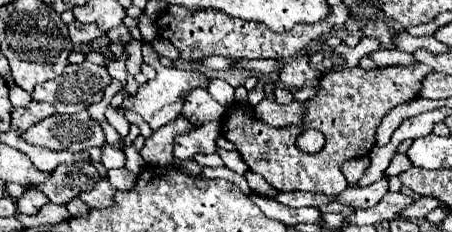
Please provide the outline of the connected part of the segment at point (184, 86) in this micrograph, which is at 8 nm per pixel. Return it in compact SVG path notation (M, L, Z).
M158 64L158 76L156 80L150 80L148 84L140 86L138 94L134 98L128 98L122 102L120 106L120 112L124 110L132 110L136 114L140 114L152 130L158 130L160 126L176 120L180 116L180 110L182 110L182 104L184 104L184 98L190 90L194 88L206 88L206 84L212 80L212 76L204 74L204 72L198 72L198 70L180 70L180 68L164 68Z

